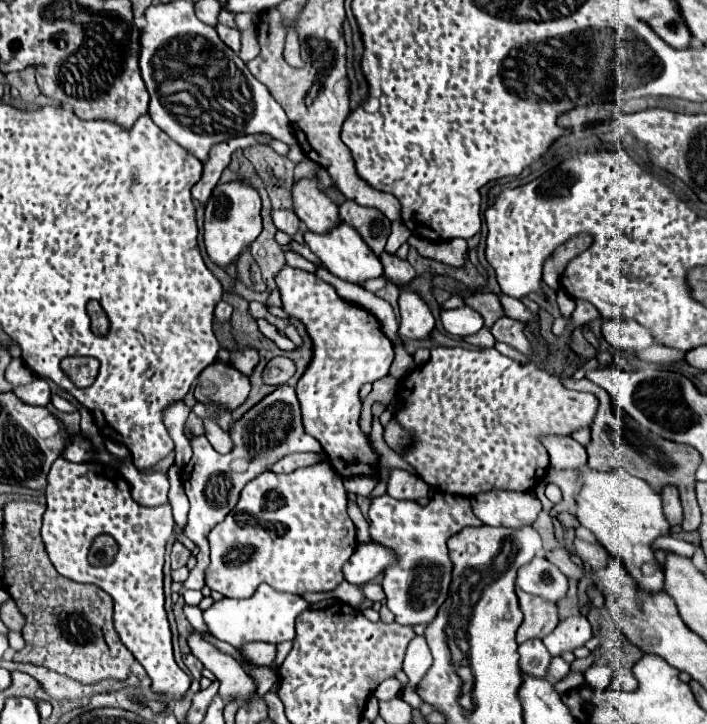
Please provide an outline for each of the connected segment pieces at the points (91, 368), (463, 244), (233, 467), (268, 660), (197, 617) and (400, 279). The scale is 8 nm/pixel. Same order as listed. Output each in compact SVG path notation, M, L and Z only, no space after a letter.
M67 357L60 365L77 387L93 385L100 366L99 361L94 357Z
M451 239L447 243L447 251L417 251L421 257L439 261L451 267L463 267L467 261L467 241L465 239Z
M279 387L271 395L267 395L261 403L257 403L249 413L243 415L241 421L237 421L229 431L235 447L229 455L217 453L205 435L193 437L193 457L181 471L181 481L185 487L185 493L189 497L189 521L185 527L185 535L197 545L197 565L189 573L189 579L183 583L185 589L197 589L201 591L205 587L205 569L209 565L209 531L221 523L227 513L237 505L237 497L241 489L267 471L269 465L279 461L281 457L297 451L307 449L319 449L319 441L305 433L301 425L301 411L299 401L293 387Z
M249 643L241 645L237 651L241 653L243 661L251 661L255 667L269 667L275 659L275 645L271 643Z
M185 605L183 607L183 611L185 611L185 617L189 619L189 623L191 623L191 627L195 629L195 631L199 631L199 633L209 633L209 629L205 627L205 621L203 621L203 613L201 613L201 609L199 607L191 607L191 605Z
M383 253L381 255L381 263L383 263L383 273L385 277L395 283L397 287L409 285L415 279L415 269L409 265L409 261L401 261L395 255Z

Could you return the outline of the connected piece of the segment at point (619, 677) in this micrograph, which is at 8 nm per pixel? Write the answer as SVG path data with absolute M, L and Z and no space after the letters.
M619 669L611 681L611 689L619 691L635 691L637 689L637 679L633 677L631 669Z

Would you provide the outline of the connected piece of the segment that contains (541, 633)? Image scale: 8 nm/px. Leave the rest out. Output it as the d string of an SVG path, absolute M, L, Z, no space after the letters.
M515 587L515 593L519 597L519 605L525 615L517 631L517 643L525 643L527 639L543 639L545 635L549 635L559 623L557 603L537 599L535 595L521 591L519 587Z

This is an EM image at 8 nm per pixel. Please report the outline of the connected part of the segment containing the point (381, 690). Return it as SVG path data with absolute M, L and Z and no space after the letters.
M393 677L393 679L385 679L385 681L377 687L375 697L377 697L379 701L387 701L387 699L391 699L391 697L397 697L397 693L399 693L399 681Z

